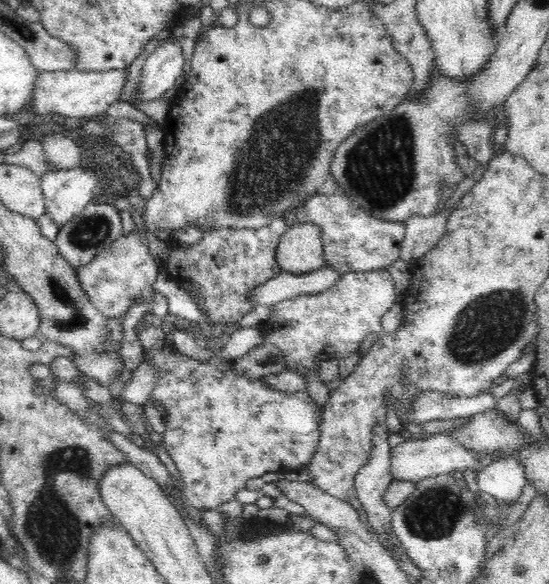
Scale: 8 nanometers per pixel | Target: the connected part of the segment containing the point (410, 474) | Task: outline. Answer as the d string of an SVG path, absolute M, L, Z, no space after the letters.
M452 430L440 431L440 433L428 434L428 437L408 440L392 449L390 459L390 474L393 480L412 480L414 483L447 473L452 475L456 471L463 472L466 469L474 469L480 462L480 456L470 452L462 442L458 442L454 436L450 436Z

